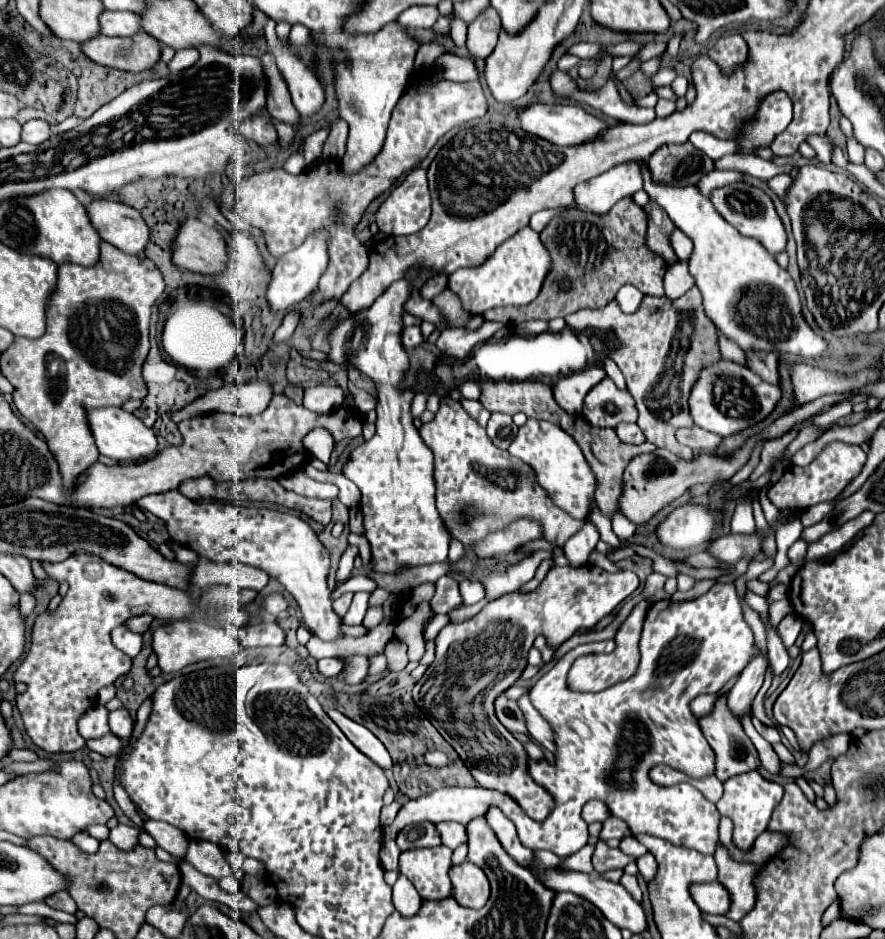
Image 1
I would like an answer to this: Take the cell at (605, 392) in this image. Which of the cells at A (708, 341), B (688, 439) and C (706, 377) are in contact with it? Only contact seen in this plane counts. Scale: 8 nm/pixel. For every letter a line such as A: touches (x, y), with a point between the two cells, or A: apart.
A: touches (634, 403)
B: apart
C: apart

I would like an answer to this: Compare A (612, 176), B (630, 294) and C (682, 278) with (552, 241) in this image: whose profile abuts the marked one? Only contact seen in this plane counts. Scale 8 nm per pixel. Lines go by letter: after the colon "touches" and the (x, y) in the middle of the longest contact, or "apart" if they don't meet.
A: touches (606, 212)
B: touches (633, 286)
C: touches (663, 281)

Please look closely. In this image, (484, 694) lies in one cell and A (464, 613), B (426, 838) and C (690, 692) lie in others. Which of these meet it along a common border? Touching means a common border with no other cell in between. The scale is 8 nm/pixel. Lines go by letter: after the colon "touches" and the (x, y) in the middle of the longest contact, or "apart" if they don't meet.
A: touches (473, 615)
B: apart
C: touches (518, 803)

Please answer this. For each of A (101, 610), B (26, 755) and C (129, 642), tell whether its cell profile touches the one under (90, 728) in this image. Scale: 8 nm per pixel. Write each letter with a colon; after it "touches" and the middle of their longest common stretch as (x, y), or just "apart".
A: touches (80, 718)
B: apart
C: apart

